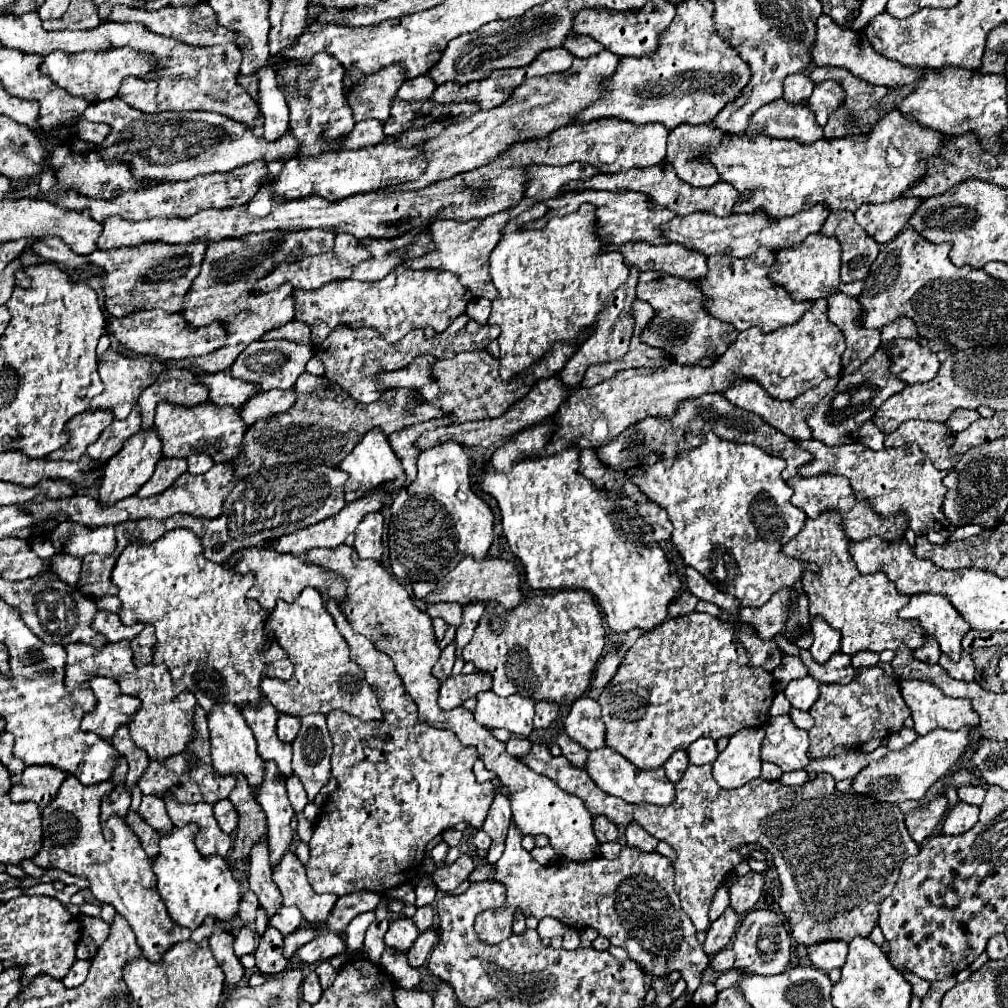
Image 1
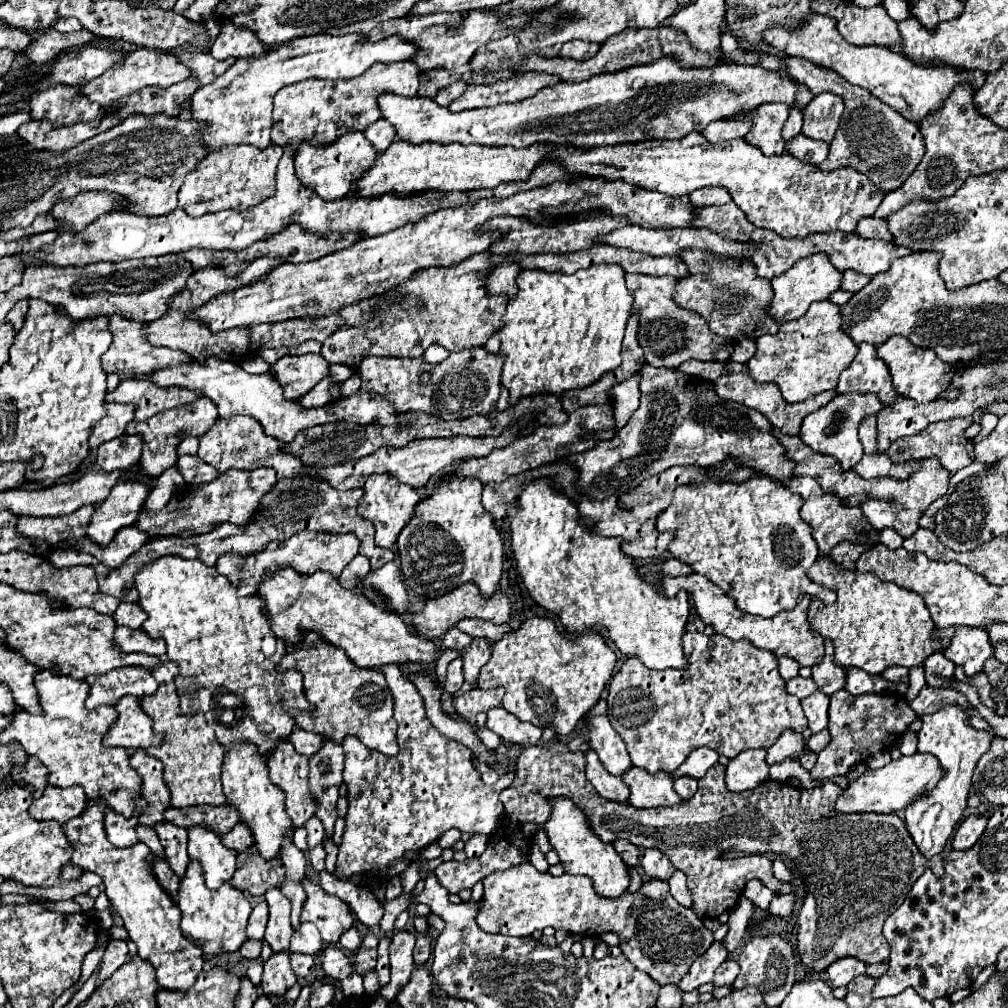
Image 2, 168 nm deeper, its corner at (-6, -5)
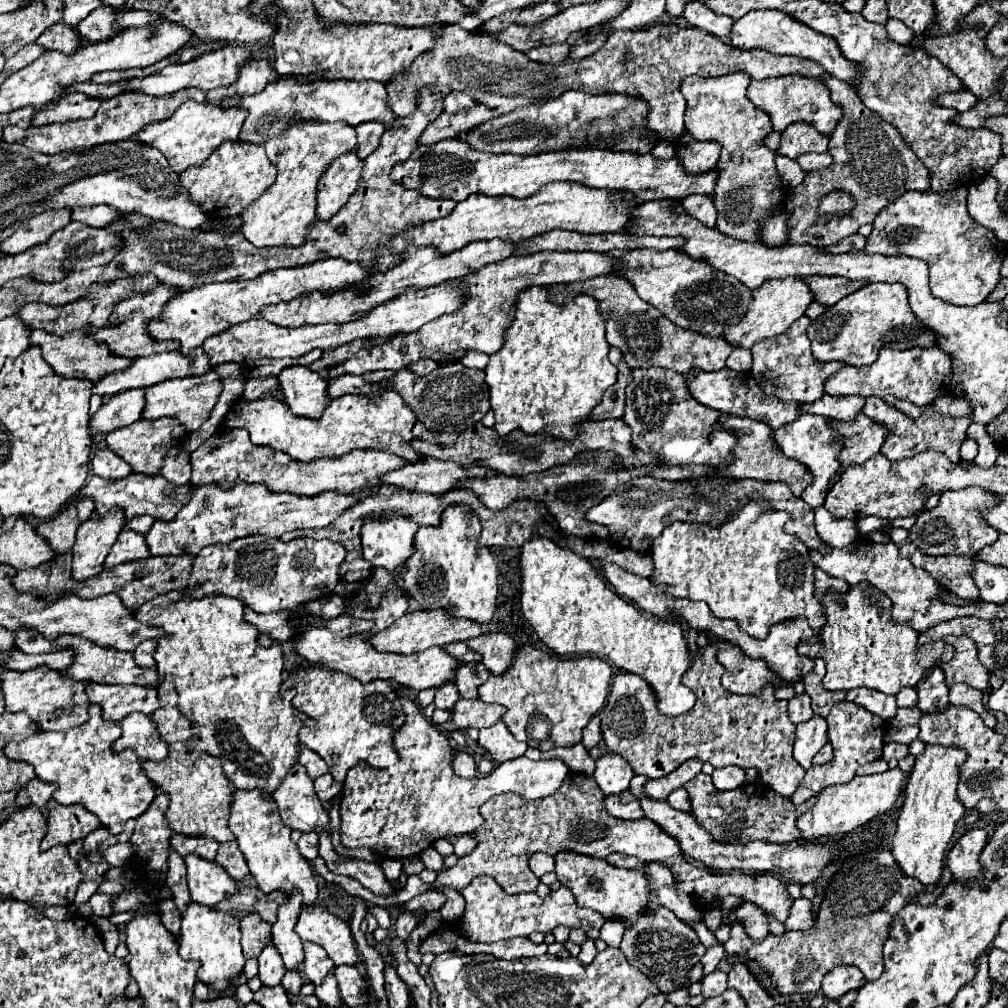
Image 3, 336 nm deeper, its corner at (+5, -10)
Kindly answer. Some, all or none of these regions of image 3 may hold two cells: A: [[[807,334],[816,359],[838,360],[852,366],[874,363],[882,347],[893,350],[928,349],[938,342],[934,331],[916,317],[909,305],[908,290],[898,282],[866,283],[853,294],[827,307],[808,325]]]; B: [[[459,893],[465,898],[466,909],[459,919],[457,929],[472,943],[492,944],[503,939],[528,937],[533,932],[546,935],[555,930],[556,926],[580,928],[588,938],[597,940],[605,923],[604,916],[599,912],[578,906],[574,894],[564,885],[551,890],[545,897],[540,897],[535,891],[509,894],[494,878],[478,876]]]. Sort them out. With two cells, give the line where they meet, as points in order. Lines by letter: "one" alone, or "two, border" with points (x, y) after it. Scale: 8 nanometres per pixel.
A: one
B: one

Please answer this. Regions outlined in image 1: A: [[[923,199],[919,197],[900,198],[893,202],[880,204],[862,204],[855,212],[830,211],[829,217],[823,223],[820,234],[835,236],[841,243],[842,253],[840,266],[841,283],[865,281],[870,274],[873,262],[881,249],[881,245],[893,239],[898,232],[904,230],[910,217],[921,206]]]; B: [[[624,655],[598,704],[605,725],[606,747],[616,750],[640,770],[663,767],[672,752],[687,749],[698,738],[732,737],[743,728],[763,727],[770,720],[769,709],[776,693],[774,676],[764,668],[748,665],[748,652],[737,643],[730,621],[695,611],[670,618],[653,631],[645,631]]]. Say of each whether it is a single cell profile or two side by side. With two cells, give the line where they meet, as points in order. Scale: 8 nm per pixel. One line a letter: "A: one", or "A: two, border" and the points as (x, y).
A: two, border (854, 212), (854, 219), (880, 245)
B: one

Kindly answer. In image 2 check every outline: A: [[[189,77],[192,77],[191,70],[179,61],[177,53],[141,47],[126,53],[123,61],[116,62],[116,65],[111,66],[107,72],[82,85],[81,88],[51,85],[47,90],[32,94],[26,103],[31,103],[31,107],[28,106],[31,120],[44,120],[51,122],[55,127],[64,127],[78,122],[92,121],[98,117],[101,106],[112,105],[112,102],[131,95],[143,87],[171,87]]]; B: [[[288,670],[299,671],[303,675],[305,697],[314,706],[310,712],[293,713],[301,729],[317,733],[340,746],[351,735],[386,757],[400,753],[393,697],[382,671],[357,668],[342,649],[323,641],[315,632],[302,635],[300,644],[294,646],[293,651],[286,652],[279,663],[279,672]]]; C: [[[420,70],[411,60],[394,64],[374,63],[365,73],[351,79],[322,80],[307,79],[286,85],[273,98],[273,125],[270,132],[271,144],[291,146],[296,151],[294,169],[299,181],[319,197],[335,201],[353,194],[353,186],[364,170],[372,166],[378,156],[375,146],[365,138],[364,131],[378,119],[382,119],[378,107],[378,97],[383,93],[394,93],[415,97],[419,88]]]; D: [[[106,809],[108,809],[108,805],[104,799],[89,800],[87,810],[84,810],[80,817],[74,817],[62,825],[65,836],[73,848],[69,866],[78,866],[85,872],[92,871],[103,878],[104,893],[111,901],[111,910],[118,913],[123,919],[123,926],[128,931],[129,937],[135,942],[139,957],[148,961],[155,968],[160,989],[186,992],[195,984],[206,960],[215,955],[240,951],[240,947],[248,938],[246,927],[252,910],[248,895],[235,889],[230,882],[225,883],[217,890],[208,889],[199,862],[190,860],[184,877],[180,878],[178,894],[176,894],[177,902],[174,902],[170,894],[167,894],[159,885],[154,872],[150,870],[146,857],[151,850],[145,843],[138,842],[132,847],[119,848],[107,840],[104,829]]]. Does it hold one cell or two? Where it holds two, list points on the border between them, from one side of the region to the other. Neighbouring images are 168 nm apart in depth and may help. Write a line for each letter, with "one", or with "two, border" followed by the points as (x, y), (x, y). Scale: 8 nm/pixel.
A: two, border (80, 88), (87, 97), (100, 106)
B: one
C: two, border (363, 132), (348, 130), (324, 145), (303, 141), (297, 151)
D: two, border (177, 902), (181, 914), (179, 918), (181, 932), (200, 948), (202, 955), (206, 959)

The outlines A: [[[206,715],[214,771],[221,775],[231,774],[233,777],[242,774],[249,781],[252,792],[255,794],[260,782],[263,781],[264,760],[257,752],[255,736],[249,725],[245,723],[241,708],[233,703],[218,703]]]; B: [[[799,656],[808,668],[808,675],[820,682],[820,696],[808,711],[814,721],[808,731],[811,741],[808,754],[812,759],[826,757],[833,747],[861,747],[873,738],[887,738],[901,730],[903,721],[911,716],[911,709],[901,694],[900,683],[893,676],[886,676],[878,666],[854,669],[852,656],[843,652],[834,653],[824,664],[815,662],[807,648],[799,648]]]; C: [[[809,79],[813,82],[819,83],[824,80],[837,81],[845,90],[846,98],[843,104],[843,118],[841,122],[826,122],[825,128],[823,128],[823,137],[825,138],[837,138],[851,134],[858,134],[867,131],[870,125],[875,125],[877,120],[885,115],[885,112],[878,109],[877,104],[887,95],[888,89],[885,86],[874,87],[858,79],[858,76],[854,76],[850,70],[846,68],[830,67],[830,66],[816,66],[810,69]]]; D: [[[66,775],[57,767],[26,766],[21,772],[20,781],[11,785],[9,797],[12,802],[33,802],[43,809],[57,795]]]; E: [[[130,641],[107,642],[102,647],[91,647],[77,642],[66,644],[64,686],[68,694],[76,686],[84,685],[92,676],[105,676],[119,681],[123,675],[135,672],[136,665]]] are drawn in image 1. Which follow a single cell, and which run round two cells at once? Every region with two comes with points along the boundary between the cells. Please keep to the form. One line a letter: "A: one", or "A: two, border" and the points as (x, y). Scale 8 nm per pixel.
A: one
B: two, border (856, 669), (854, 676), (847, 683), (820, 683)
C: one
D: one
E: one

